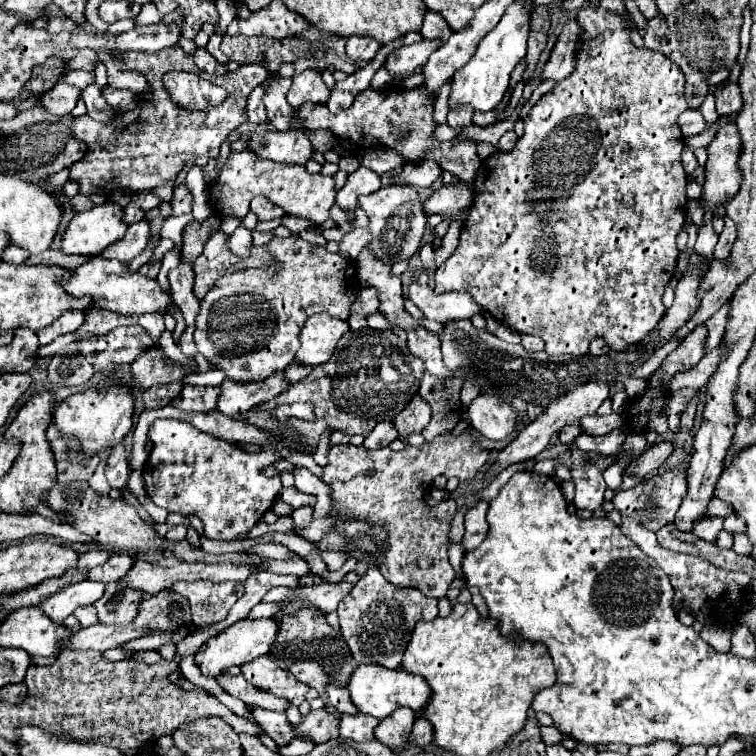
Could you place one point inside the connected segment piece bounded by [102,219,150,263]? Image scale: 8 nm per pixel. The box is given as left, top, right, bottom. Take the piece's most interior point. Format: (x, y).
(136, 239)

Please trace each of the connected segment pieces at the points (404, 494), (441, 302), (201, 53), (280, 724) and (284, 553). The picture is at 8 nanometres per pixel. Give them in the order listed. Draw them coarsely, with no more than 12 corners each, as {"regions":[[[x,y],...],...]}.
{"regions":[[[450,433],[392,451],[332,445],[338,515],[388,523],[398,587],[444,597],[448,531],[416,507],[436,475],[467,482],[488,451]],[[412,283],[408,299],[438,323],[486,315],[464,291],[436,295]],[[198,47],[194,63],[210,75],[224,75],[226,65],[208,53],[206,47]],[[252,705],[252,715],[280,747],[298,737],[286,715]],[[260,543],[250,549],[268,559],[296,557],[282,543]]]}

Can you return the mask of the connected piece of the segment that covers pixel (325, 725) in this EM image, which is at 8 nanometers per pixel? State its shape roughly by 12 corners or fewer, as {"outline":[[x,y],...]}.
{"outline":[[326,709],[302,717],[296,733],[314,743],[338,737],[340,719]]}

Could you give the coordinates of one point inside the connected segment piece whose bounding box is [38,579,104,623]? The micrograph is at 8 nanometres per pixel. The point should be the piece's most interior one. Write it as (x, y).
(66, 601)

